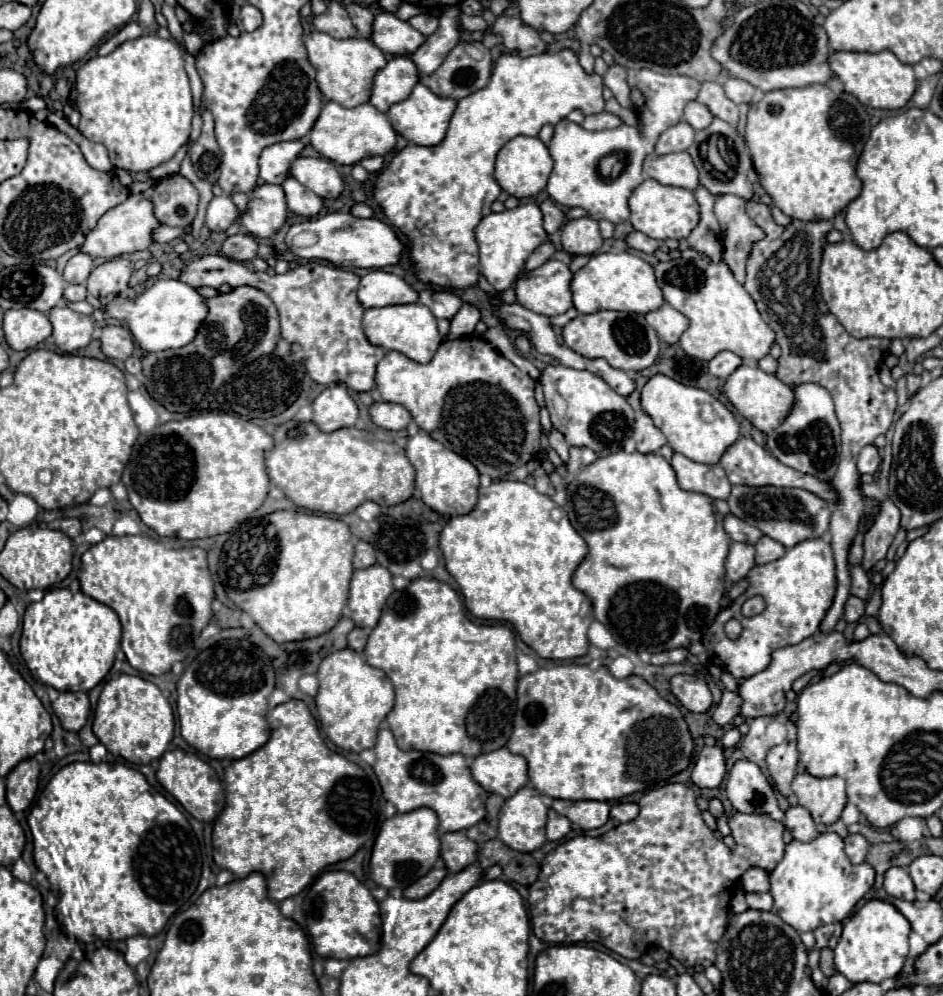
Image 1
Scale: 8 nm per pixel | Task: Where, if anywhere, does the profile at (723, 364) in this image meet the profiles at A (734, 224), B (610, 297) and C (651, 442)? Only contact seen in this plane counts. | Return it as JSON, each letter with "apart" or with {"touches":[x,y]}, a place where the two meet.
{"A":"apart","B":"apart","C":"apart"}

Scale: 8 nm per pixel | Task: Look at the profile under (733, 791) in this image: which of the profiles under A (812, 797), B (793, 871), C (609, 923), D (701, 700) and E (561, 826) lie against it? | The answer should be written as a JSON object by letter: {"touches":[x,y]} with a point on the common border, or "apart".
{"A":"apart","B":"apart","C":{"touches":[760,813]},"D":"apart","E":"apart"}

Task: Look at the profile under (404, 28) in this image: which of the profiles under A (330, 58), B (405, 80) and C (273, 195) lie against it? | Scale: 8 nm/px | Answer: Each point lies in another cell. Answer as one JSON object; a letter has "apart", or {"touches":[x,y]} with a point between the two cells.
{"A":{"touches":[376,45]},"B":{"touches":[401,55]},"C":"apart"}

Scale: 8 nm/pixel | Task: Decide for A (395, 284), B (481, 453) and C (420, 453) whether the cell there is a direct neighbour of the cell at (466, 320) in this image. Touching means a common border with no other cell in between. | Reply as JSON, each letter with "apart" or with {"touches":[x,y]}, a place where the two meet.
{"A":"apart","B":{"touches":[459,337]},"C":"apart"}

